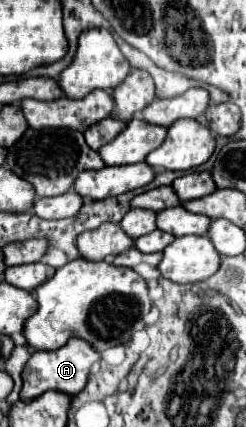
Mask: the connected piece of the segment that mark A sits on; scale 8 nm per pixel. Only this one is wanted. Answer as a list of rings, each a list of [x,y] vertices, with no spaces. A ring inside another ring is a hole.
[[[70,338],[70,342],[66,342],[66,346],[62,346],[60,350],[54,350],[54,352],[34,352],[22,370],[20,400],[24,400],[24,402],[34,400],[48,390],[76,396],[88,382],[90,366],[98,360],[100,360],[100,354],[92,346],[88,346],[82,338]]]

